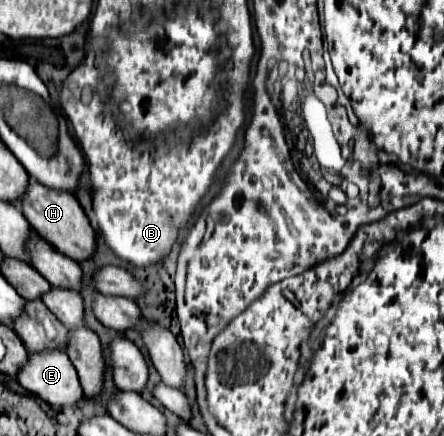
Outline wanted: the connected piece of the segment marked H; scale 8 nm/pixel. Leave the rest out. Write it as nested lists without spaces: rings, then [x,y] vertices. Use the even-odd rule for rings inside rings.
[[[30,184],[28,192],[20,200],[20,208],[22,208],[24,216],[28,218],[30,226],[44,240],[48,240],[48,244],[52,244],[52,248],[56,248],[56,252],[68,256],[74,262],[84,262],[84,260],[94,258],[94,254],[96,254],[96,232],[90,226],[90,220],[84,214],[82,206],[78,204],[78,200],[72,194],[56,192],[56,190],[44,188],[42,184]]]

